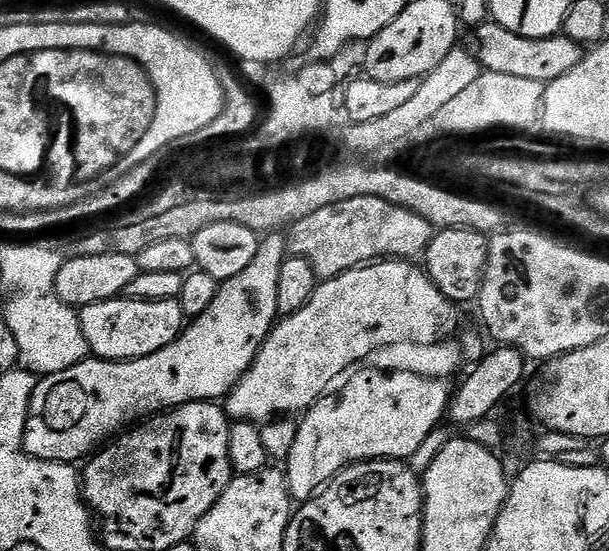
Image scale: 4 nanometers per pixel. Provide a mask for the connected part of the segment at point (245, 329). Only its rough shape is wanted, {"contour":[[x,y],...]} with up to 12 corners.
{"contour":[[264,235],[169,346],[46,373],[23,449],[83,462],[128,426],[219,402],[277,323]]}

